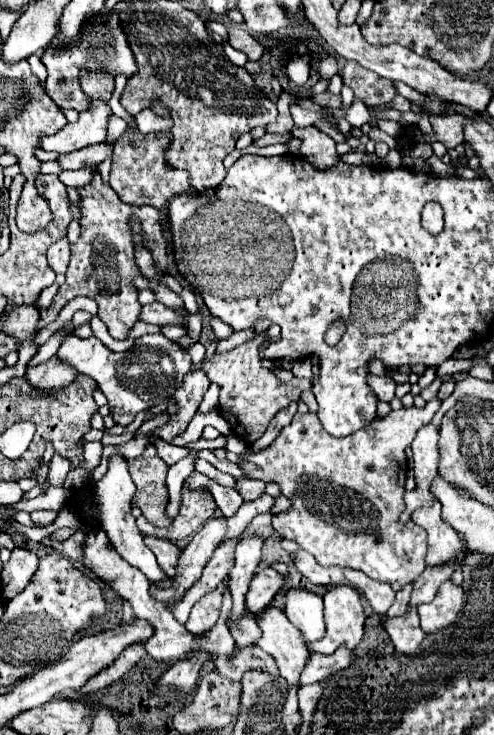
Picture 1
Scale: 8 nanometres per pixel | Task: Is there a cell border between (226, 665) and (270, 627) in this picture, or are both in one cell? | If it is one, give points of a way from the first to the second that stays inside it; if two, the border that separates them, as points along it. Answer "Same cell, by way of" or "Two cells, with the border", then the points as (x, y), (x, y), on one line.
Two cells, with the border (255, 645), (258, 646), (258, 648), (261, 648), (267, 655), (270, 655), (271, 659), (275, 660), (276, 666), (279, 670), (279, 675)

